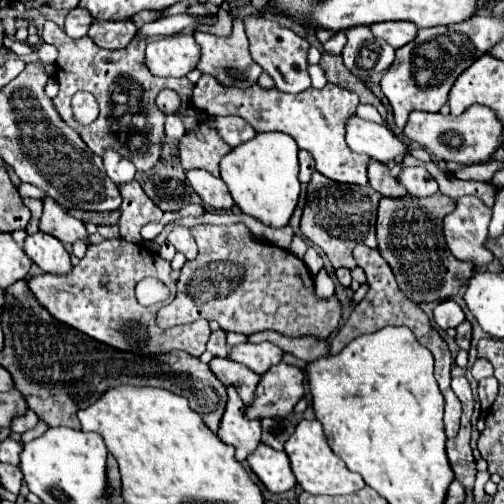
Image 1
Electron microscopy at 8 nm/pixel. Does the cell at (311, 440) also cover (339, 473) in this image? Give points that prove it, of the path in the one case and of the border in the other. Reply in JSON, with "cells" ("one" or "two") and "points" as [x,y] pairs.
{"cells":"one","points":[[326,453]]}

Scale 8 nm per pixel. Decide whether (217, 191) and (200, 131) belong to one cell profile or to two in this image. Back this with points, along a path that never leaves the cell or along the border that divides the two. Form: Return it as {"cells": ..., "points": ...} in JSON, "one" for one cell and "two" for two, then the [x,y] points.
{"cells":"two","points":[[187,172],[190,172],[192,169],[203,169],[206,170],[208,173],[211,173],[212,175],[220,176]]}

